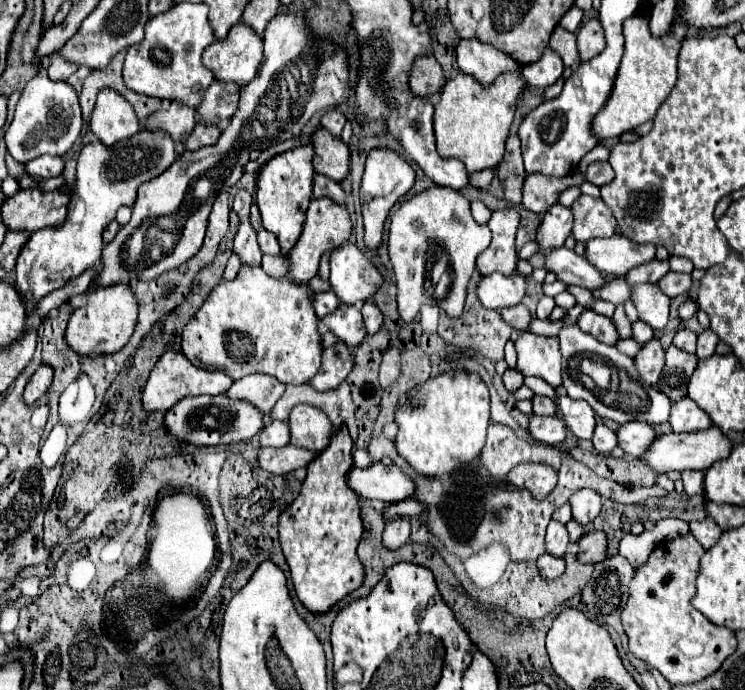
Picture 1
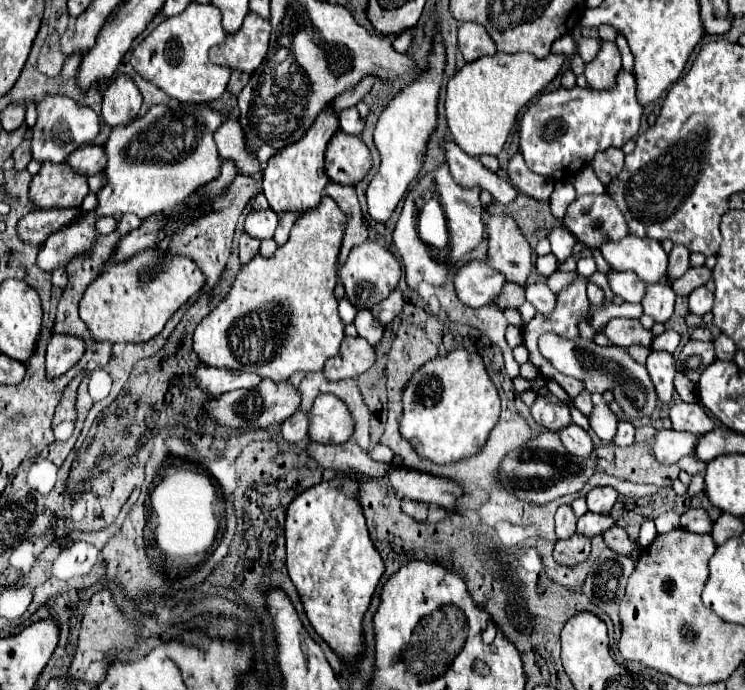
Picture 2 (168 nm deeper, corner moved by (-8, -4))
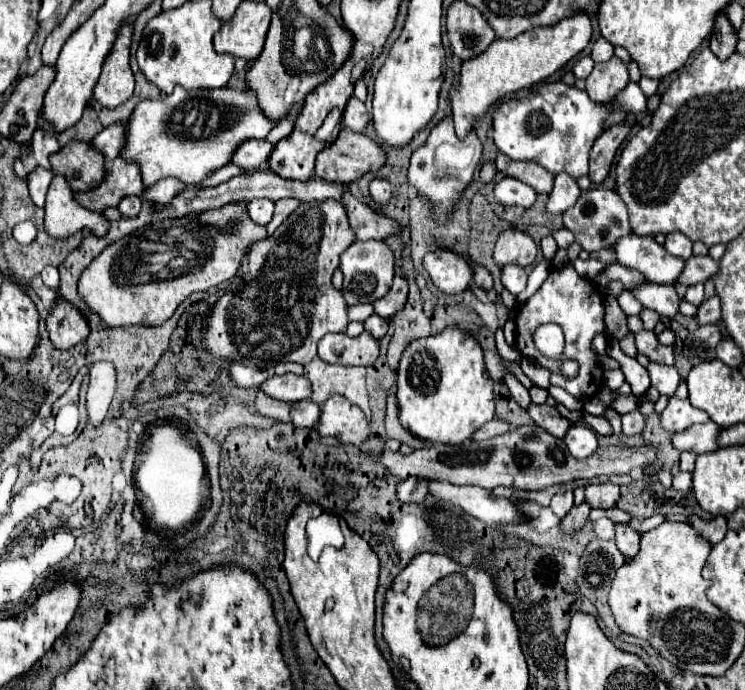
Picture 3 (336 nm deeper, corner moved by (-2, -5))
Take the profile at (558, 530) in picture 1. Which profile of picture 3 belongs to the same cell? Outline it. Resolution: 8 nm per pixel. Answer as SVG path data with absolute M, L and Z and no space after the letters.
M572 490L554 494L554 498L552 498L552 502L550 502L552 512L554 512L554 514L558 514L560 518L564 518L564 516L566 516L566 512L570 510L570 506L574 506L574 494L572 494Z

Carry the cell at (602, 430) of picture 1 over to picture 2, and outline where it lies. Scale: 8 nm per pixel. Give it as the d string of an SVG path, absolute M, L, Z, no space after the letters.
M620 421L612 443L616 447L628 447L628 445L632 445L634 443L634 425L630 421Z

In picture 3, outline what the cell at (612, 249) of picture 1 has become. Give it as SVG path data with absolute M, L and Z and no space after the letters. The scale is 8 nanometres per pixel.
M628 234L616 242L614 250L620 264L636 268L648 282L674 284L684 270L684 260L668 254L652 236Z

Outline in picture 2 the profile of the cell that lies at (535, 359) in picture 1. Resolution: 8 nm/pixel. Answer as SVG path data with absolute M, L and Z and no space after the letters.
M580 279L580 281L574 283L570 289L562 291L562 293L558 295L558 307L556 307L556 311L554 311L552 315L548 315L548 317L546 317L546 315L536 315L536 317L524 327L524 345L526 345L526 349L528 349L530 363L538 367L538 371L542 373L542 377L560 383L560 385L566 389L566 393L568 393L570 397L578 397L578 395L580 395L582 383L576 381L574 377L562 375L548 359L544 359L544 355L542 355L540 349L538 349L538 339L540 339L540 335L544 335L544 333L554 333L554 335L564 337L564 339L576 339L576 337L578 337L578 327L576 327L576 325L578 325L578 321L580 321L582 317L586 317L588 307L590 307L590 303L588 303L588 297L586 297L586 283L584 283L584 279Z

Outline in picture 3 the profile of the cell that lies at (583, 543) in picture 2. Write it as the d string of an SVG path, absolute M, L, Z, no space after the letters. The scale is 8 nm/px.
M582 502L578 506L572 506L570 512L562 518L562 530L568 532L568 534L574 534L576 530L580 530L586 520L588 520L588 514L590 514L590 504L588 502Z

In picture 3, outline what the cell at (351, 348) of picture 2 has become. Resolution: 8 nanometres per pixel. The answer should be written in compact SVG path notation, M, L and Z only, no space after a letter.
M346 332L326 334L318 342L318 356L330 364L368 366L376 362L378 354L378 340L370 332L362 332L356 338L350 338Z

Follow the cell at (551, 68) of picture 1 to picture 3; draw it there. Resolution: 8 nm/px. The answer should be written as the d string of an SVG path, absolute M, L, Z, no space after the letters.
M584 56L582 60L576 62L576 66L574 66L572 72L574 72L576 78L588 78L590 72L592 72L592 68L594 68L594 60L590 56Z

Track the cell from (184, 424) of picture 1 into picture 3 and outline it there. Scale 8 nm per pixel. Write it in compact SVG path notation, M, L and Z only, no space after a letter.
M282 374L282 376L270 376L264 384L262 390L272 396L278 398L282 402L300 402L304 398L310 398L312 388L310 388L310 380L302 374Z

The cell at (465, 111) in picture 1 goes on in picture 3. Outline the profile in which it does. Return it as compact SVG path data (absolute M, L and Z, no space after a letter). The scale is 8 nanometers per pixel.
M574 14L570 18L560 20L554 26L536 26L518 38L504 40L498 38L490 44L486 52L478 58L470 58L462 64L460 84L450 92L450 108L458 136L466 136L474 124L476 116L488 112L488 108L500 100L504 94L528 88L546 76L560 70L570 58L580 54L592 36L592 22L586 14Z

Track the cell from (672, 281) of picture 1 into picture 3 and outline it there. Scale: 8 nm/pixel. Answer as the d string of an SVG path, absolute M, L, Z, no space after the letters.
M690 256L686 260L686 268L684 268L682 276L680 276L680 282L686 284L686 286L706 282L716 272L718 272L718 260L714 260L710 256Z

